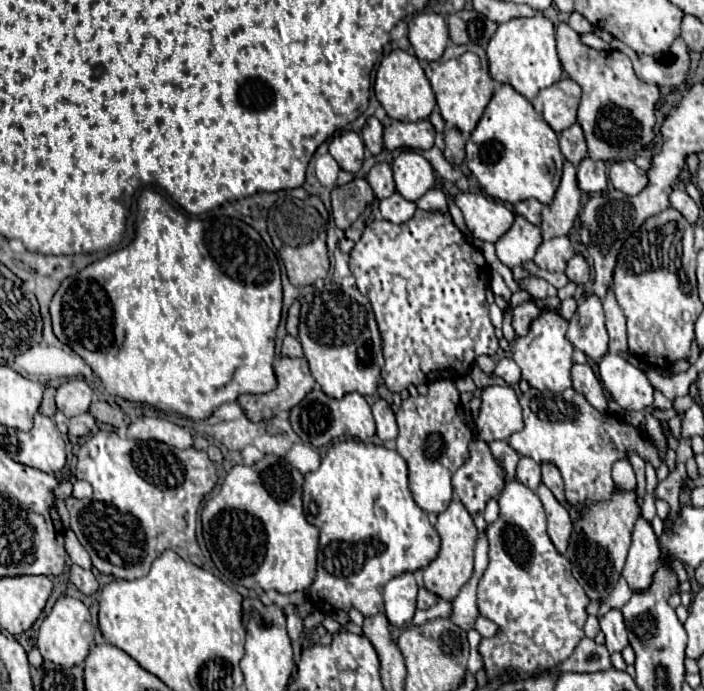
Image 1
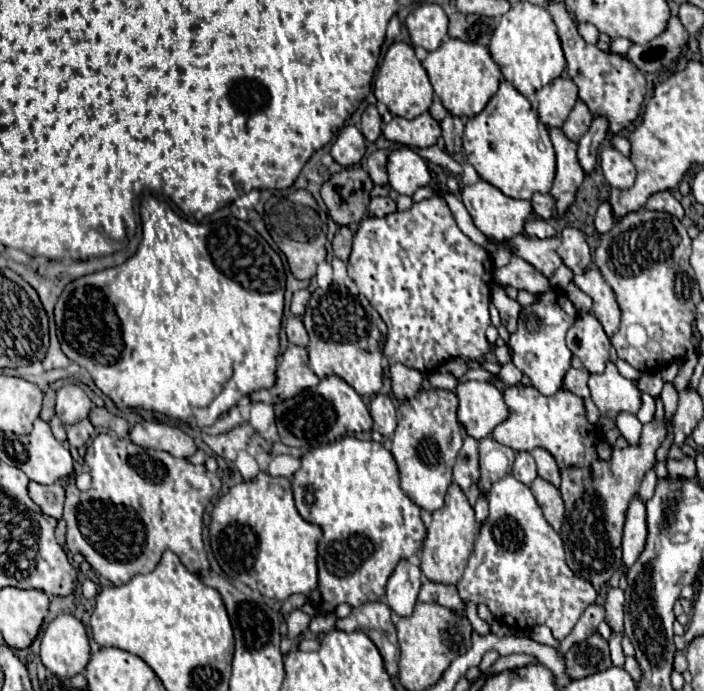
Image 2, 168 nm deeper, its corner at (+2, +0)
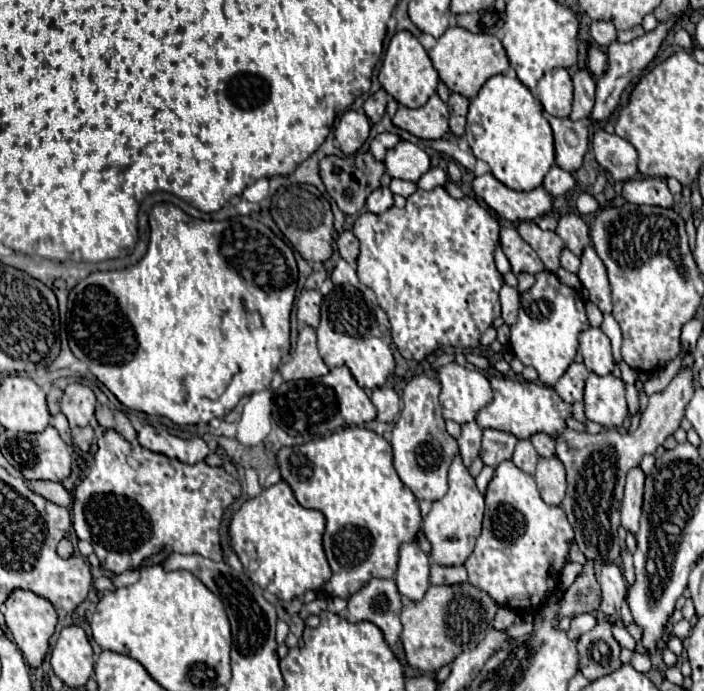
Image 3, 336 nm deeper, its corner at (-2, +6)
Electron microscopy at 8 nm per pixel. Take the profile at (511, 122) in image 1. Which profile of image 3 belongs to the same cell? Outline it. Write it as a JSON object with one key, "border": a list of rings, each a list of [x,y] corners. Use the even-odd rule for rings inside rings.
{"border":[[[498,74],[484,82],[480,92],[470,100],[470,112],[466,122],[466,134],[472,152],[476,158],[484,160],[492,174],[512,190],[534,190],[542,184],[550,166],[554,164],[554,138],[548,120],[542,116],[542,106],[534,100],[530,90],[510,74]]]}

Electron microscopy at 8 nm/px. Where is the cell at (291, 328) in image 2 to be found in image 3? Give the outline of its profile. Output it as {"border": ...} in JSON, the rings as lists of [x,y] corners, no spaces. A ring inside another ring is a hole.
{"border":[[[304,290],[302,296],[298,298],[298,320],[316,328],[320,324],[320,304],[322,304],[320,290]]]}

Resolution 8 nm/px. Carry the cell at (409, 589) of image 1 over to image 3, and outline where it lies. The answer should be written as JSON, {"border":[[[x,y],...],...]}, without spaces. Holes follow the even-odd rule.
{"border":[[[404,542],[400,546],[400,560],[396,570],[396,586],[400,594],[410,600],[420,600],[430,586],[428,568],[430,568],[430,560],[418,548],[418,544]]]}

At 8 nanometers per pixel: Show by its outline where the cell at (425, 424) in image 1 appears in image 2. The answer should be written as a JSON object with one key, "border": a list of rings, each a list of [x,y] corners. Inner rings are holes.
{"border":[[[430,388],[400,404],[396,412],[398,426],[392,436],[392,454],[400,470],[400,486],[416,506],[428,512],[444,506],[446,490],[452,484],[452,466],[462,448],[462,430],[456,420],[456,408],[458,400],[454,392]]]}

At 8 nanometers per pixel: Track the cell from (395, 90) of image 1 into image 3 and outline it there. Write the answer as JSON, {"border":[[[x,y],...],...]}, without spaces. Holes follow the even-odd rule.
{"border":[[[402,30],[402,32],[394,34],[394,38],[390,40],[390,44],[386,48],[386,56],[384,56],[378,80],[380,80],[382,88],[396,98],[396,102],[400,102],[402,106],[408,106],[408,108],[420,108],[436,92],[438,72],[432,66],[428,52],[418,42],[418,38],[412,36],[412,32]]]}

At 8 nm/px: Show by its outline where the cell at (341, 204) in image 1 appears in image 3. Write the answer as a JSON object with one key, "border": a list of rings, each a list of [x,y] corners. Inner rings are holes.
{"border":[[[356,152],[350,156],[326,156],[320,160],[320,178],[328,194],[336,200],[338,208],[350,216],[358,214],[364,208],[368,194],[380,186],[384,170],[384,162],[376,162],[370,152]]]}

